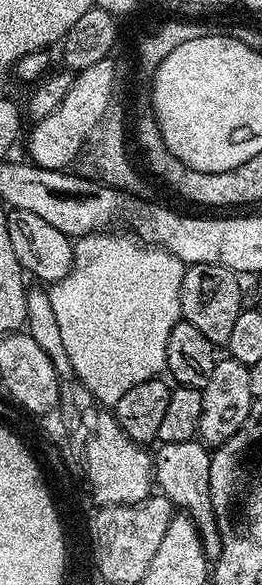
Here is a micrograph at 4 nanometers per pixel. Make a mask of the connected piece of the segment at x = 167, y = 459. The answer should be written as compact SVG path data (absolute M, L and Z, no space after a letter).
M201 441L167 442L156 454L156 486L175 507L193 516L204 539L207 555L217 556L222 552L222 539L214 516L214 505L210 499L210 461L212 454Z

